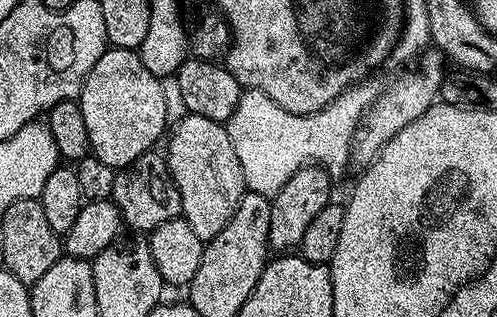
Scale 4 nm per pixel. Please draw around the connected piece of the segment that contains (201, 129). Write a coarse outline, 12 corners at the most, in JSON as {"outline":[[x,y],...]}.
{"outline":[[188,114],[163,152],[208,242],[247,189],[225,124]]}

